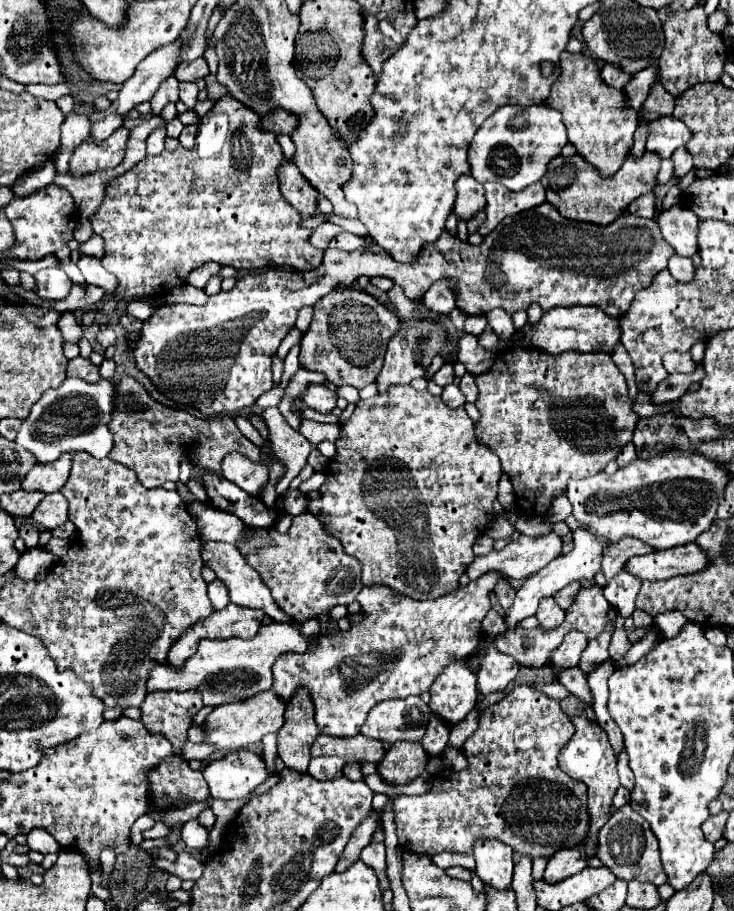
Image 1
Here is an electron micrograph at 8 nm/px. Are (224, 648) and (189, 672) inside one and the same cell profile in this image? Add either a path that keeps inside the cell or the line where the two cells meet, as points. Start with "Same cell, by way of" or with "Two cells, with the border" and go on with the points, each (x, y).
Same cell, by way of (196, 667)

